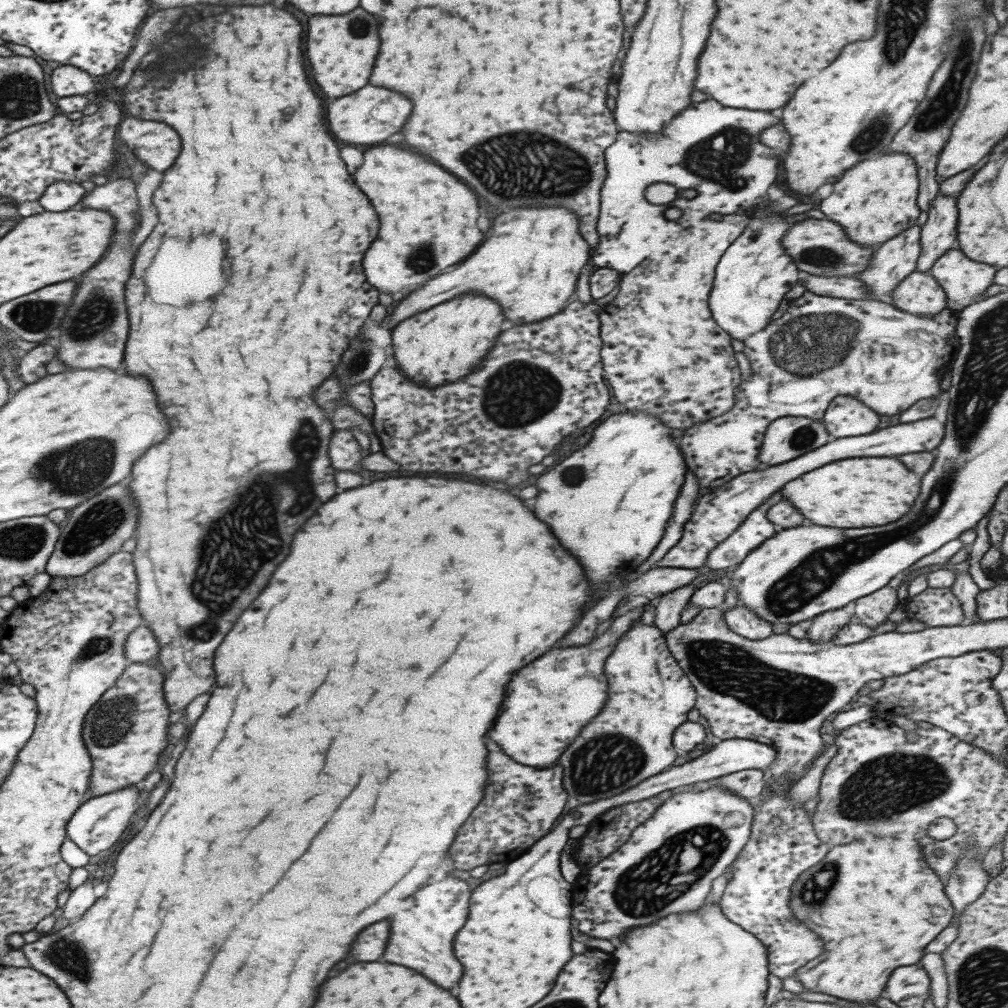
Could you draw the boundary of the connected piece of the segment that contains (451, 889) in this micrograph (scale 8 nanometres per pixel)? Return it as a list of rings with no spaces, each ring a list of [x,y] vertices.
[[[451,876],[425,886],[425,890],[415,892],[415,896],[411,896],[409,908],[399,910],[389,918],[391,934],[381,958],[391,964],[407,966],[439,988],[449,990],[463,974],[461,964],[451,952],[451,942],[457,928],[461,928],[467,918],[467,898],[467,884]]]

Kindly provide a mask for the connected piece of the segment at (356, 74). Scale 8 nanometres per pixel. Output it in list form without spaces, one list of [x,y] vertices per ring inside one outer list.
[[[361,8],[343,16],[311,16],[305,36],[305,58],[311,66],[311,76],[319,92],[327,98],[339,98],[351,94],[367,84],[377,54],[377,30],[375,20]]]

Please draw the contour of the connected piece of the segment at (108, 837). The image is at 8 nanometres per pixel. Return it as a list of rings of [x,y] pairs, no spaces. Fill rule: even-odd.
[[[139,786],[133,788],[125,788],[113,794],[105,794],[105,796],[97,796],[97,798],[89,798],[85,800],[75,814],[71,816],[71,820],[67,822],[67,838],[77,844],[87,856],[95,856],[107,848],[111,848],[119,836],[123,834],[123,830],[131,828],[129,822],[135,822],[133,814],[137,814],[137,800],[141,798]]]

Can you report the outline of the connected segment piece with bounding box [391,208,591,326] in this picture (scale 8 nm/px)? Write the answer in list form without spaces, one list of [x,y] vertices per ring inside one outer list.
[[[515,208],[499,214],[493,222],[491,238],[455,270],[435,276],[435,280],[429,280],[429,284],[403,298],[391,314],[391,322],[399,324],[415,312],[423,312],[461,294],[481,294],[495,300],[505,320],[513,322],[513,326],[535,324],[557,316],[575,298],[577,278],[591,250],[579,236],[575,222],[565,208]]]

